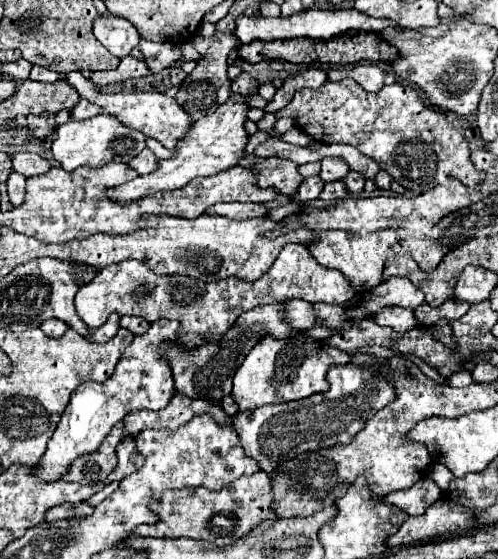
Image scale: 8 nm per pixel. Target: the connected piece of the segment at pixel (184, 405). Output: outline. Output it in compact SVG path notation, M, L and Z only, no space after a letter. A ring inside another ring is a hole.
M175 393L169 401L169 405L161 411L135 411L129 413L123 419L125 433L127 435L137 435L143 429L177 429L185 425L191 417L199 413L209 413L219 421L221 425L231 423L231 417L219 407L219 405L207 405L207 401L191 401L191 397L183 397L181 393Z

